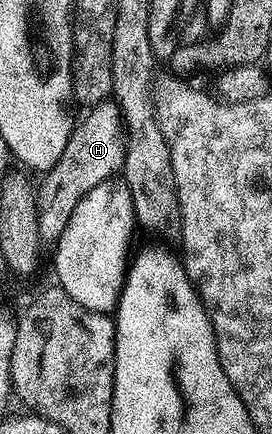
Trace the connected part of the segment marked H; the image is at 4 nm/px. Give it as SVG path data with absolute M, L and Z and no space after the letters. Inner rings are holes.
M114 101L99 102L90 107L83 119L76 121L65 144L65 152L46 171L43 183L38 183L35 203L39 209L39 235L45 240L57 240L73 216L73 208L93 188L104 185L122 171L127 144L123 128L123 117Z

